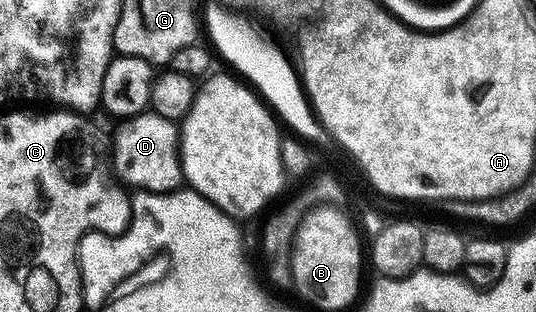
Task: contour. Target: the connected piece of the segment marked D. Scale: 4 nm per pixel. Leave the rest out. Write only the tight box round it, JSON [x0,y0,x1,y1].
[115,110,184,192]

